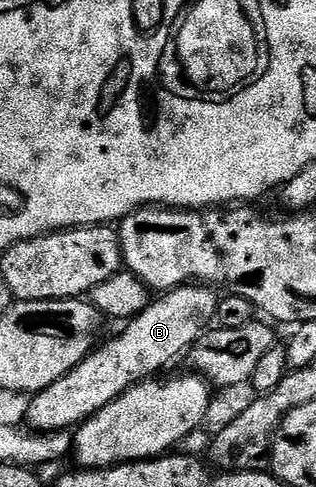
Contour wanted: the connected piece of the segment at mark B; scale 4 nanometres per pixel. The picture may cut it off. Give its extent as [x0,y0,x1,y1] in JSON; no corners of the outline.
[25,283,219,435]

